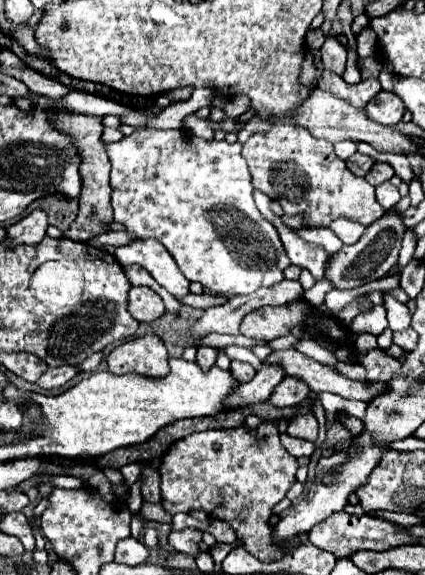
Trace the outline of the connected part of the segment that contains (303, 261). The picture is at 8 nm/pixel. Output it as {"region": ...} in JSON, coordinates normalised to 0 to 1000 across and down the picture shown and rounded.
{"region":[[[600,332],[600,336],[595,336],[595,346],[600,346],[614,374],[652,395],[656,412],[661,412],[661,423],[666,423],[666,430],[671,430],[685,457],[727,468],[732,478],[736,478],[746,489],[765,485],[765,464],[760,464],[760,461],[765,461],[765,454],[769,454],[769,440],[765,440],[755,430],[732,426],[732,423],[718,423],[718,419],[708,419],[704,412],[694,412],[694,409],[675,398],[675,391],[661,384],[661,377],[652,377],[652,374],[633,363],[633,353],[638,353],[638,350],[628,350],[628,339],[624,339],[624,336]]]}

